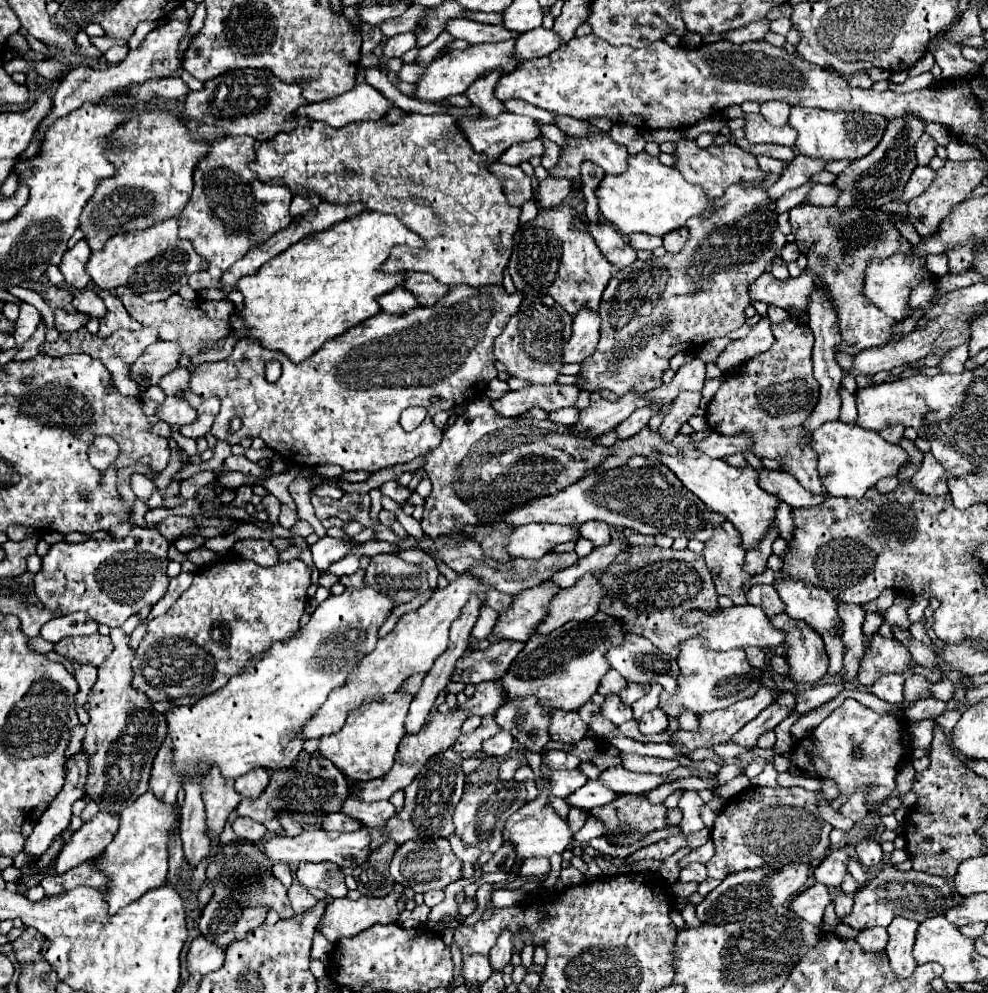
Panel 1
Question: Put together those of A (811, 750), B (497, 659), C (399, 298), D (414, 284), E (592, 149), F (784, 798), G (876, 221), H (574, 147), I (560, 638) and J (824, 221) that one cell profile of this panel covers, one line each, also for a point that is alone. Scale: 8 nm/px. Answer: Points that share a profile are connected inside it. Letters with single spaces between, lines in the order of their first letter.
A
B
C
D
E H
F
G J
I

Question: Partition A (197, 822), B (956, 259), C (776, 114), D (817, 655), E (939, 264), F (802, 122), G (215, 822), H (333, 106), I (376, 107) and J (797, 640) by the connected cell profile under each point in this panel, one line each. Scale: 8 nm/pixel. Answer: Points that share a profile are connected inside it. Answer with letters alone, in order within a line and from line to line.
A
B
C
D J
E
F
G
H I

